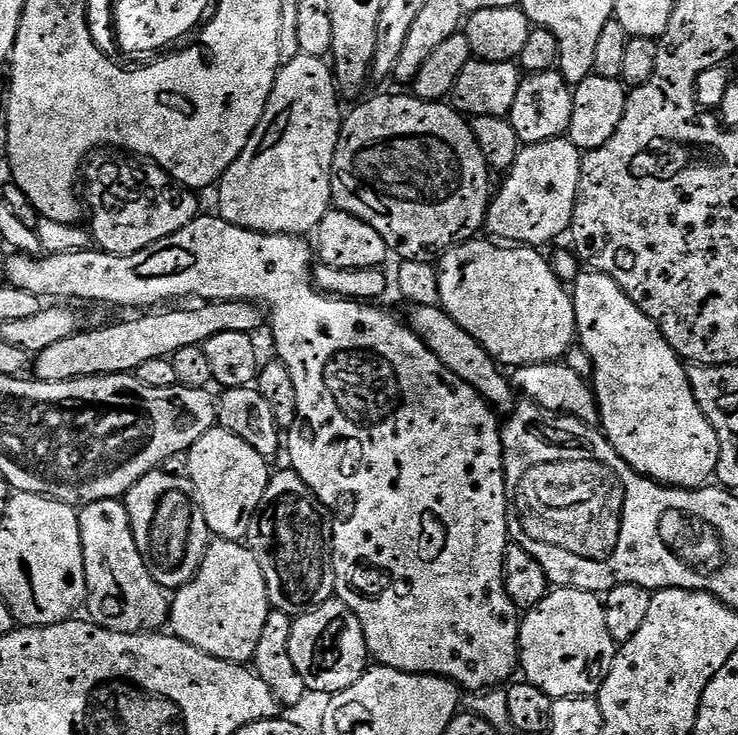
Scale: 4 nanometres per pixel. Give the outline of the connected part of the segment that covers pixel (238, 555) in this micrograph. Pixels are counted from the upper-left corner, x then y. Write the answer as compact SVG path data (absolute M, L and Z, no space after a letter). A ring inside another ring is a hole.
M216 538L209 543L204 561L200 564L194 579L175 589L170 600L170 628L177 638L214 658L247 665L258 650L258 638L262 638L269 611L266 578L251 547L234 540Z

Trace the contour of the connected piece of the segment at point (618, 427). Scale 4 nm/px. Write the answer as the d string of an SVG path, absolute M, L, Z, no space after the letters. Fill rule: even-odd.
M599 270L581 271L574 281L571 293L576 310L578 344L590 354L590 358L593 360L593 376L590 380L596 394L596 407L600 410L598 422L604 435L614 446L614 450L618 450L618 454L634 471L641 472L649 480L667 484L673 488L698 488L707 485L716 474L716 467L720 461L720 443L712 428L712 423L708 421L706 414L702 414L702 410L694 398L694 390L688 381L688 369L685 361L681 360L678 353L672 349L670 342L666 342L666 338L660 333L660 327L649 316L642 314L642 310L638 310L635 302L622 290L622 286L618 286L618 282L614 282L614 278L610 278L604 272Z

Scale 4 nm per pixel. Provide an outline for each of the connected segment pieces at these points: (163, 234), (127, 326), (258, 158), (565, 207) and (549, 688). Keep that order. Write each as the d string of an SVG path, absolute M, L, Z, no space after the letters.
M140 158L140 180L136 180L136 184L128 184L128 188L136 188L136 192L132 192L132 196L128 196L128 192L124 192L124 184L120 184L120 180L112 180L112 176L108 176L108 180L100 180L100 171L95 162L87 165L86 180L87 176L88 200L86 196L86 204L87 207L88 204L92 207L92 236L96 239L95 247L101 252L119 256L138 254L138 250L146 250L146 246L154 246L154 242L158 242L162 238L170 238L170 234L182 230L182 226L186 226L202 212L200 200L196 197L199 195L193 189L179 184L159 164L153 164L147 158Z
M210 300L197 303L195 306L197 308L176 306L173 307L176 308L173 312L152 310L147 314L133 315L136 316L133 320L124 320L121 324L108 324L105 328L92 326L70 338L62 338L62 342L54 342L54 346L46 346L46 350L35 353L35 379L46 382L66 382L91 376L132 374L142 366L142 362L154 362L154 358L170 358L178 350L186 350L186 346L202 346L210 338L214 338L214 334L256 334L260 328L261 305L259 303L250 300Z
M302 54L287 61L276 75L274 90L250 142L218 181L220 217L239 228L267 232L269 236L304 236L315 233L322 218L334 204L332 163L336 157L336 147L340 145L340 104L342 97L336 87L334 68L325 57Z
M557 138L521 147L514 166L503 177L500 193L491 197L488 206L486 228L497 241L512 246L545 246L551 240L567 233L572 226L572 215L576 209L576 195L580 192L581 149L572 145L567 138Z
M556 588L549 591L548 597L536 608L527 609L526 615L520 621L519 671L522 676L524 672L523 679L527 683L538 686L538 690L542 690L553 700L571 696L595 697L602 682L606 682L606 674L610 674L610 666L617 651L616 639L610 634L610 626L606 626L604 601L595 592L577 588Z

